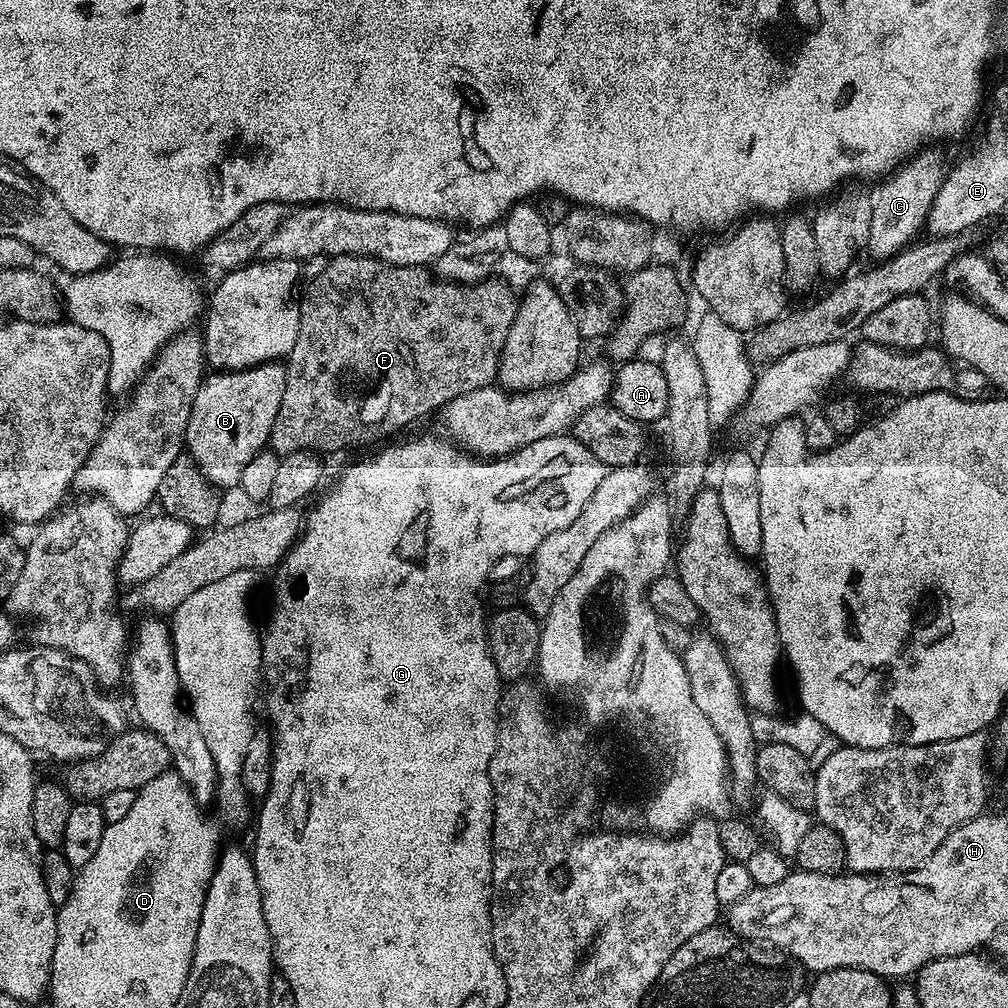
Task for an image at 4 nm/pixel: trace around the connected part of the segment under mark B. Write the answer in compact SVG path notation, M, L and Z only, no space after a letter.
M280 362L259 364L241 372L216 370L200 381L184 442L187 455L194 458L214 487L235 489L250 458L271 441L274 418L278 418L278 406L282 406L282 390L285 388L286 367Z

